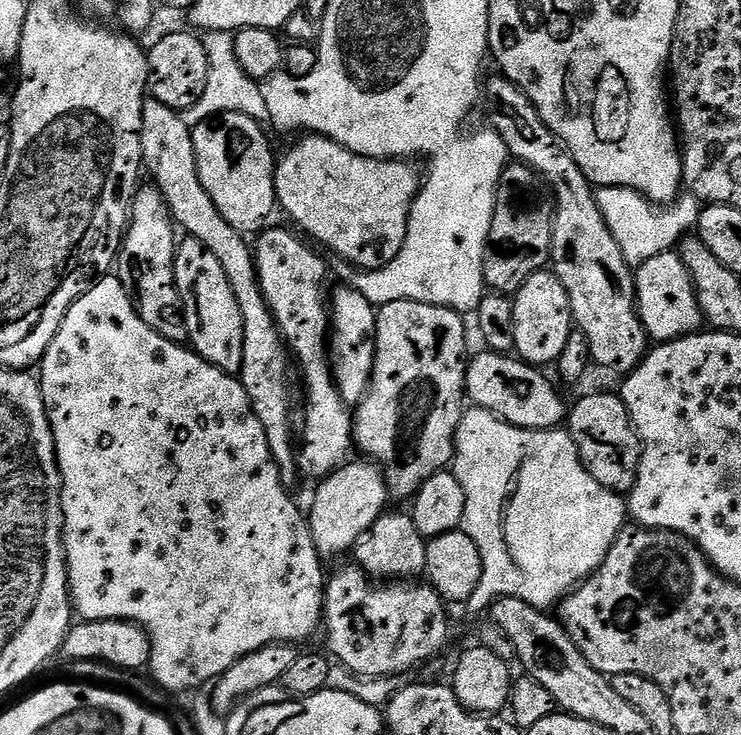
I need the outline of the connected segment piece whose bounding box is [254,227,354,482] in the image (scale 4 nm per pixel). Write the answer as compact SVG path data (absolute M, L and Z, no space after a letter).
M271 228L255 237L256 244L254 240L256 279L260 283L260 293L276 319L276 329L284 337L284 343L302 377L303 396L305 392L304 444L302 440L298 448L298 472L301 477L309 476L312 482L319 482L343 466L349 459L348 451L354 448L354 416L336 389L330 363L328 264L315 252L315 247L307 248L303 244L305 241L295 231Z

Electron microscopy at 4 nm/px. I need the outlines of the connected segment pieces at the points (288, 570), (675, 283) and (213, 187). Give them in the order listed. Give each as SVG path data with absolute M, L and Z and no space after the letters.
M105 274L73 302L66 318L62 318L62 326L58 330L58 334L54 334L54 342L50 342L44 359L38 365L38 379L48 421L54 434L56 461L60 467L60 505L64 519L64 561L68 567L68 592L72 595L75 615L81 621L125 620L144 629L144 633L150 638L150 646L152 647L150 673L152 672L153 678L156 679L157 686L165 688L168 692L188 692L191 688L202 687L203 684L209 683L208 685L211 685L224 676L226 670L233 668L242 658L246 658L266 646L271 644L300 646L303 640L310 639L319 628L321 631L324 624L324 590L326 587L326 575L324 576L323 570L320 569L322 557L318 554L318 550L312 541L305 513L288 497L291 496L289 489L285 488L280 477L280 467L277 466L276 459L270 454L270 442L266 442L266 430L262 426L262 422L258 422L258 418L252 409L252 403L248 401L246 390L235 375L218 370L213 364L203 360L197 352L192 351L191 347L170 342L154 330L150 330L150 326L146 326L146 322L142 322L142 318L137 314L133 297L124 288L120 277L115 274Z
M675 251L663 252L635 269L636 281L636 315L640 317L642 326L648 331L648 339L652 342L668 344L683 336L690 336L701 331L705 323L700 303L696 300L696 292L692 288L692 279Z
M222 113L192 129L196 173L206 194L210 194L210 202L218 206L218 214L222 214L234 230L245 234L259 233L269 223L272 211L275 213L278 208L277 161L274 156L272 160L272 148L264 132L267 131L258 121L238 113Z

